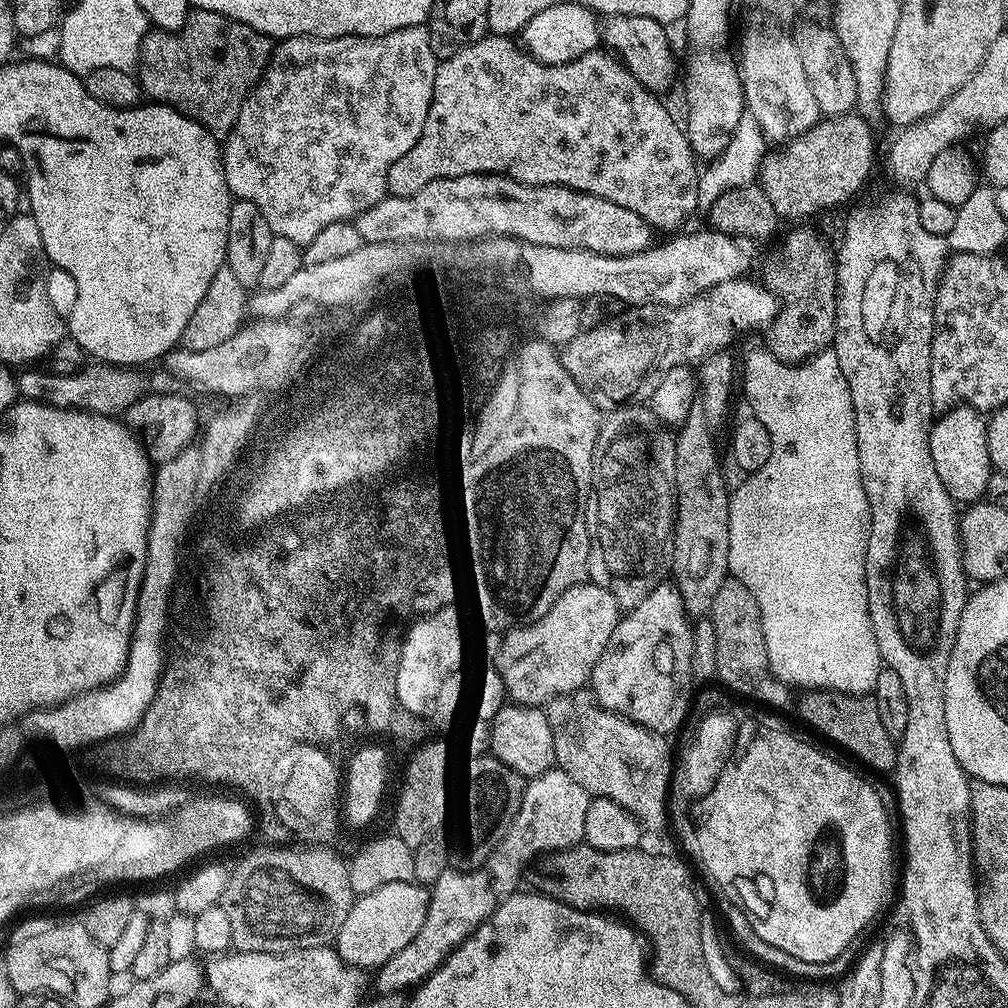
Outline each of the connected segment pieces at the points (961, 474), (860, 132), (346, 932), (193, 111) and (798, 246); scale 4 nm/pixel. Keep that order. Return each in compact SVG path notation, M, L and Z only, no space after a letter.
M967 406L949 408L933 423L928 433L934 470L938 470L938 478L942 478L942 486L946 486L952 499L961 505L971 506L987 493L994 471L990 462L990 450L986 446L987 433L985 417Z
M849 114L846 116L833 116L831 118L821 119L820 122L806 133L802 133L795 140L791 140L787 143L786 147L783 147L782 152L769 151L767 156L761 162L758 187L766 194L766 198L770 198L770 202L774 206L777 217L784 218L789 216L790 219L796 220L799 216L812 216L815 212L824 212L827 208L836 208L839 204L844 204L864 183L868 180L868 175L872 172L872 163L876 160L876 136L872 133L872 128L864 120L865 117L860 114Z
M407 880L390 882L390 886L378 886L378 890L359 897L353 903L350 914L346 914L346 922L342 922L342 930L338 930L334 941L341 960L349 968L357 970L381 968L414 938L414 934L418 934L426 918L428 894L429 889L425 885Z
M196 10L176 32L149 31L140 47L138 79L149 101L165 104L198 122L211 136L227 138L238 122L238 110L268 69L274 41L258 30L210 10Z
M800 228L792 232L784 240L784 261L776 272L776 280L780 283L778 292L784 301L782 307L771 324L766 328L768 334L767 347L772 355L785 364L803 364L812 359L819 352L829 351L836 339L836 297L838 285L836 283L837 253L812 228Z

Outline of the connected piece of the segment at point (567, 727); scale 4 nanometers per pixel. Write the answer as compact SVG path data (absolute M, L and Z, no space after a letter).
M583 688L572 693L557 696L547 707L547 714L555 730L557 759L589 795L608 797L622 805L640 820L645 828L654 830L663 826L668 820L669 793L673 782L674 754L661 733L652 732L640 724L610 711L601 705L595 692Z

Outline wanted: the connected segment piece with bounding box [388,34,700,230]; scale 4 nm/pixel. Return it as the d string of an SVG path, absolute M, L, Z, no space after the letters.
M486 34L449 60L437 63L426 126L422 126L420 140L390 166L388 192L393 196L413 196L430 180L482 172L509 176L524 184L560 184L575 192L589 192L621 202L653 229L683 229L692 211L695 213L698 208L698 157L681 121L679 124L668 113L660 101L663 99L648 91L629 68L607 51L587 52L565 64L540 64L527 55L516 56L512 42L506 36Z

